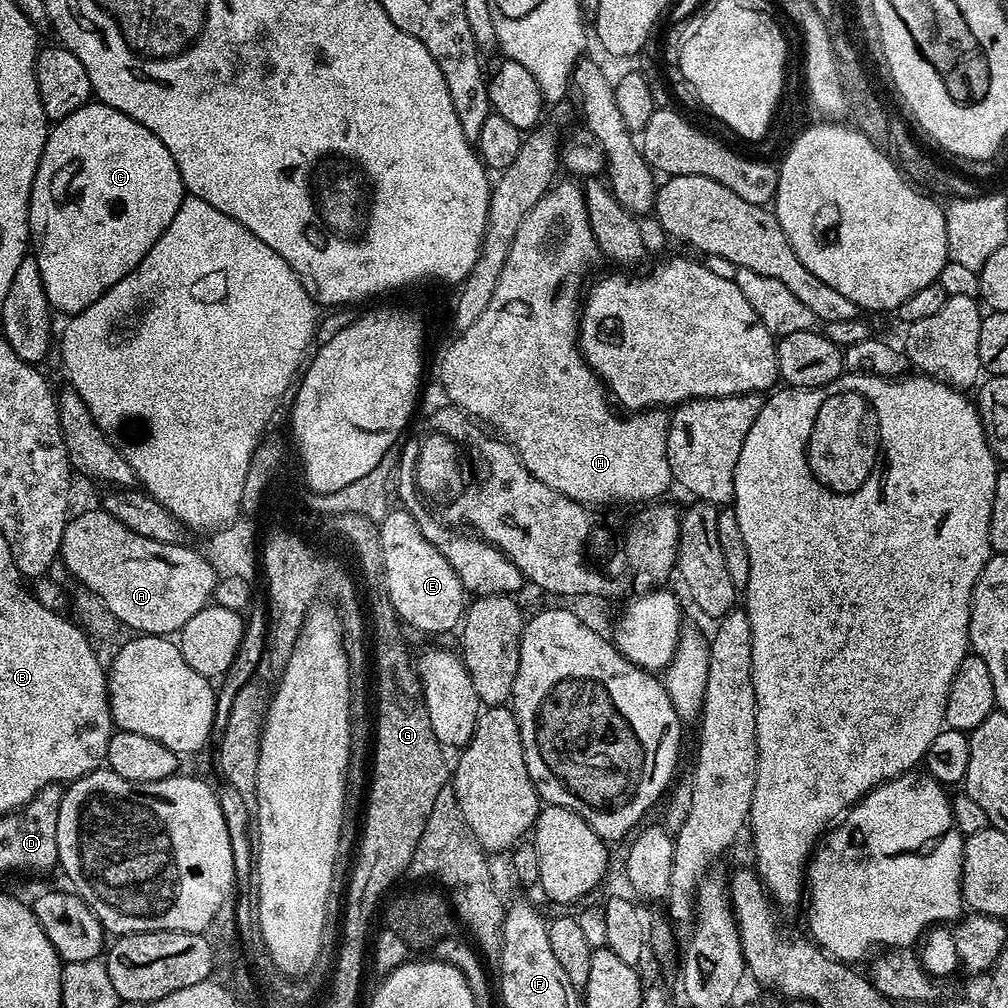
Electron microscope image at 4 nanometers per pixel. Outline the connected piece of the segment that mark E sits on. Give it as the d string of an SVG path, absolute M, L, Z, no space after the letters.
M389 510L379 522L383 581L400 620L420 632L448 632L461 623L466 611L466 593L454 566L422 538L418 522L406 510Z

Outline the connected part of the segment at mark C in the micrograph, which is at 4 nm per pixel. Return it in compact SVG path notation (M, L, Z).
M89 102L83 104L78 110L74 110L74 114L66 114L66 118L55 121L51 125L48 141L42 150L42 158L38 162L38 174L34 178L34 186L30 194L30 222L28 223L30 244L34 249L38 270L41 271L43 290L51 307L57 313L58 311L64 312L63 314L81 312L86 310L86 306L98 302L98 298L102 298L102 294L106 290L110 290L110 286L122 282L122 278L126 278L126 274L133 272L138 266L138 262L142 262L142 258L146 258L150 246L154 246L154 242L158 242L158 238L162 238L166 226L170 226L170 222L174 222L174 214L178 214L178 206L184 200L185 195L184 183L180 177L178 166L174 162L170 150L166 150L166 146L162 146L162 138L158 138L150 130L146 130L146 126L142 126L142 122L134 122L134 118L122 114L122 110L114 110L114 106L106 106L99 102Z

